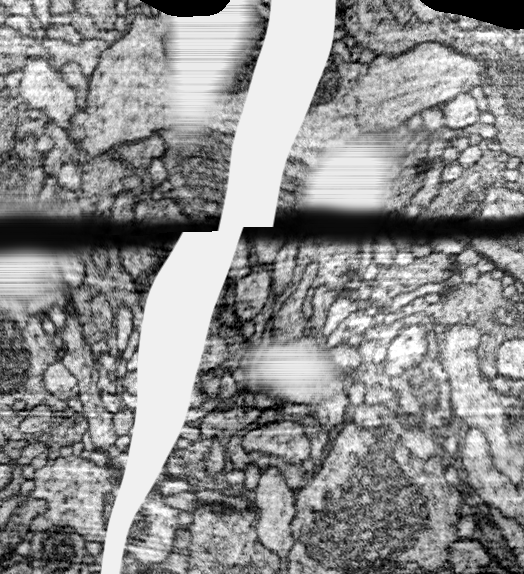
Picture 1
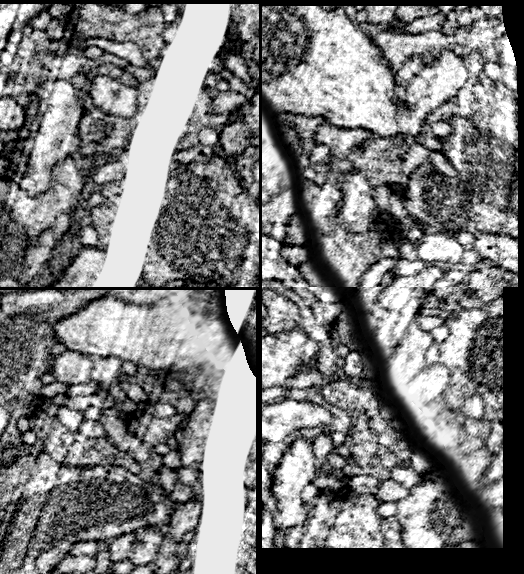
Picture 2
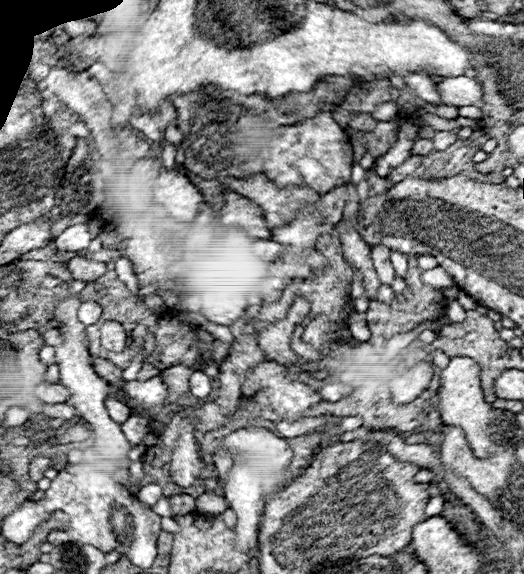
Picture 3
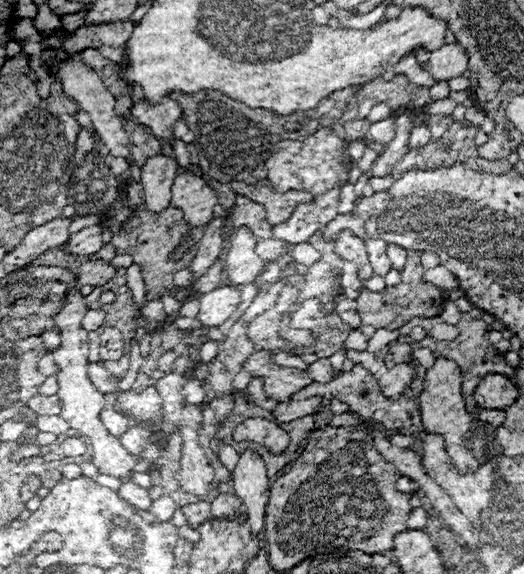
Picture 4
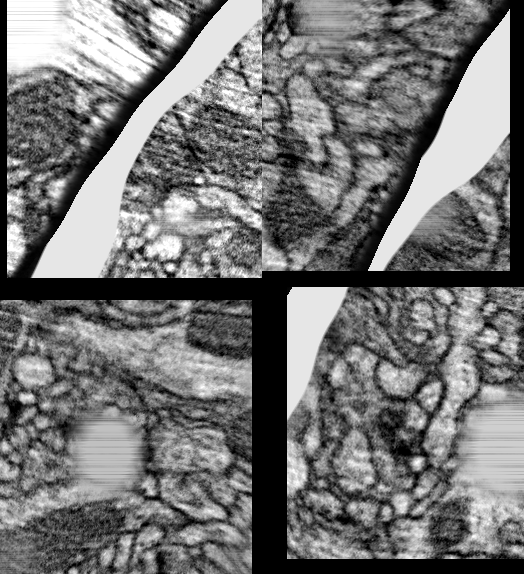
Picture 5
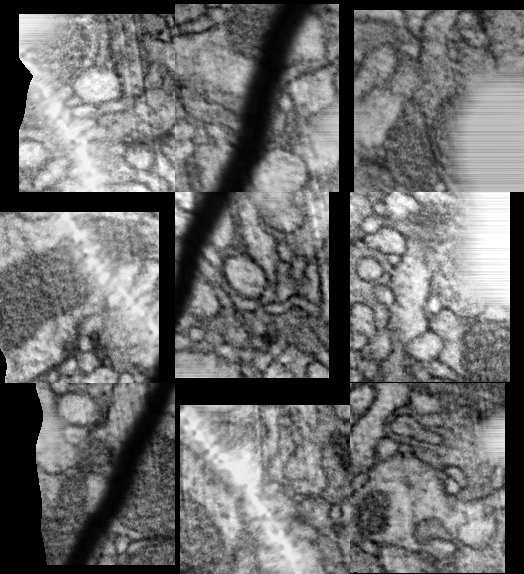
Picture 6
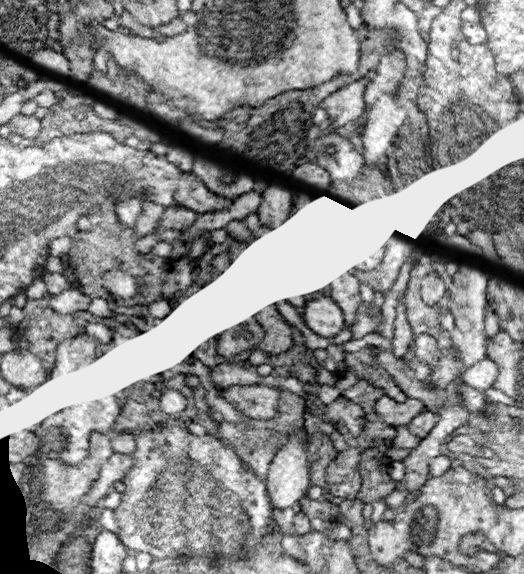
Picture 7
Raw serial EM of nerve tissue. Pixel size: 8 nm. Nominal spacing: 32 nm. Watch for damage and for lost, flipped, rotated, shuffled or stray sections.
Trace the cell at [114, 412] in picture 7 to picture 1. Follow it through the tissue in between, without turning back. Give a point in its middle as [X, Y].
[505, 429]

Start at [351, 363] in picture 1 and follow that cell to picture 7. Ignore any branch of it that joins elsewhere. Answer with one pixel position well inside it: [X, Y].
[241, 373]

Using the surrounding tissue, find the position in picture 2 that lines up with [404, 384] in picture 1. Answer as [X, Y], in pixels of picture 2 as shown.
[121, 126]

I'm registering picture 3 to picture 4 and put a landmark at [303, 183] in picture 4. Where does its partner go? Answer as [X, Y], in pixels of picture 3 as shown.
[303, 176]

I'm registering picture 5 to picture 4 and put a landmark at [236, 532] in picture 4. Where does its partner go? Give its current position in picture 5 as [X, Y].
[309, 529]

